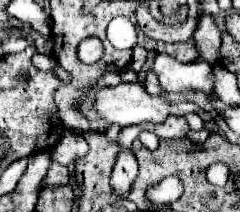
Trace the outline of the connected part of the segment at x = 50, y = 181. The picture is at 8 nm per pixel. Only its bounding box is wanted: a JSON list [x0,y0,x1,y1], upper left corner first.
[42,163,70,187]

